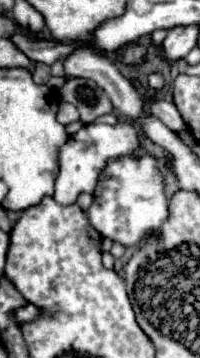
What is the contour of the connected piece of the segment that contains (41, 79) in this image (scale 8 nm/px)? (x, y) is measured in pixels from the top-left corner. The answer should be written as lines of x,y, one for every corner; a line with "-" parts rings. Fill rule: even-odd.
36,63
36,68
32,74
33,80
36,84
46,84
50,79
51,75
49,74
50,66
43,63

